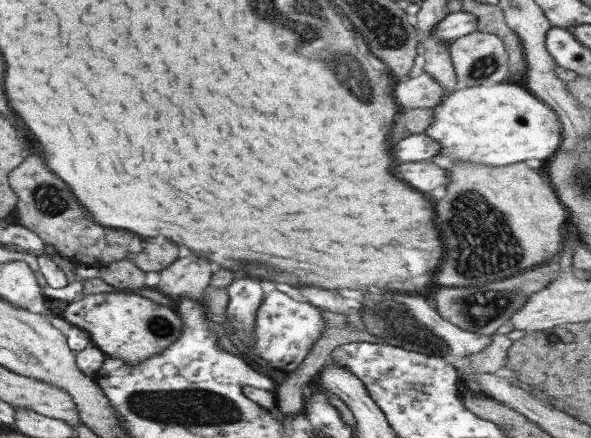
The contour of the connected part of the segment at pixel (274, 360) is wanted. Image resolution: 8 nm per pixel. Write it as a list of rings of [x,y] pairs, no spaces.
[[[274,290],[272,294],[264,296],[258,307],[253,328],[254,352],[263,358],[274,369],[284,373],[292,373],[299,364],[310,354],[310,350],[320,340],[319,336],[325,329],[322,309],[310,303],[298,302],[286,296],[284,292]]]

